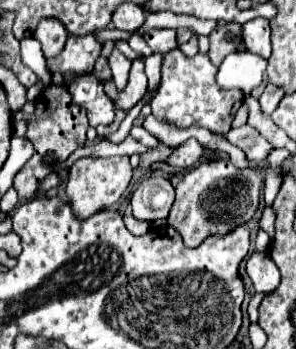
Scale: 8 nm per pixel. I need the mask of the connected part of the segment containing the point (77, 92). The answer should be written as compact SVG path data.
M81 74L75 80L67 82L67 90L79 106L87 110L89 126L107 126L115 116L113 100L105 94L103 82L95 74Z

